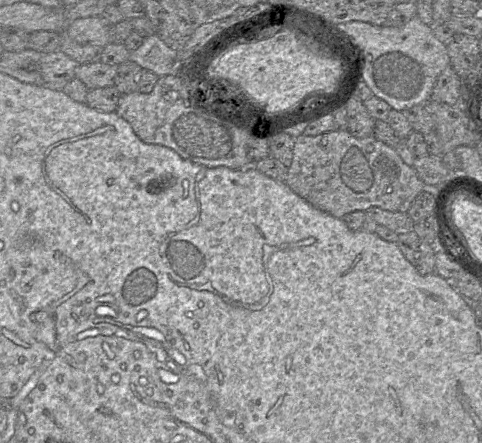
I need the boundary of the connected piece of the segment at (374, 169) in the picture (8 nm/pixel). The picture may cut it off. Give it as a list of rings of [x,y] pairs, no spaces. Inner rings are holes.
[[[348,130],[296,137],[285,183],[311,205],[337,218],[371,207],[407,212],[416,196],[427,188],[414,167],[407,165],[394,147],[373,135],[355,137]]]

